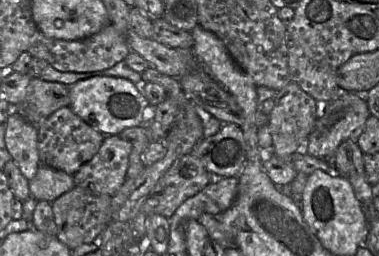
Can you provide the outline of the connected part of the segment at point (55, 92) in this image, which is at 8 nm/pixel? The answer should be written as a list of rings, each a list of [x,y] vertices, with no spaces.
[[[32,78],[24,101],[16,106],[16,112],[36,127],[56,110],[70,106],[70,86]]]

